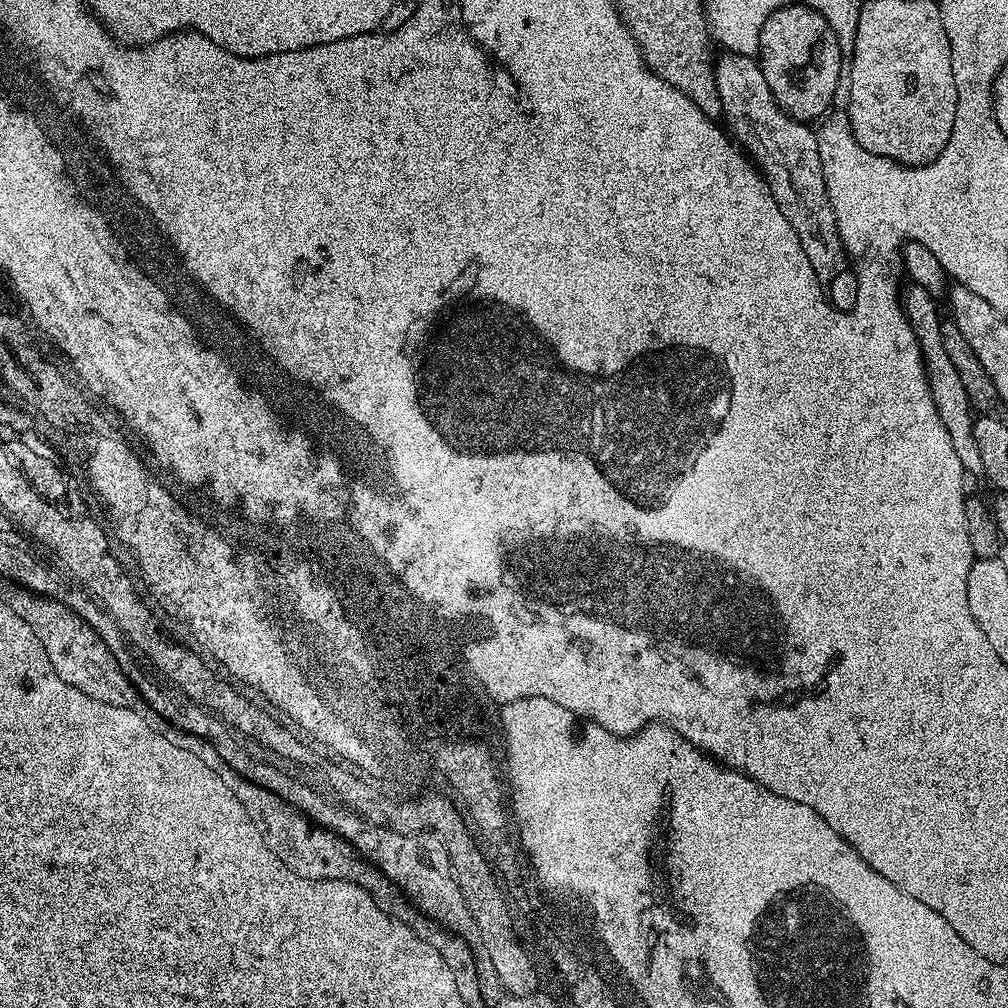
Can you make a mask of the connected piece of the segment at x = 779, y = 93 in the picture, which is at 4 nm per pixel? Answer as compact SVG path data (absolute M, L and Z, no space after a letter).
M790 2L780 8L762 26L758 63L766 78L766 86L774 94L778 106L788 116L805 122L819 121L832 108L834 86L842 71L838 38L830 30L830 22L803 2Z

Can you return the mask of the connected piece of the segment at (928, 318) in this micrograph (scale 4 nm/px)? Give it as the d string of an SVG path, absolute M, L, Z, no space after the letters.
M909 283L907 287L908 289L903 289L902 292L904 316L914 330L920 356L924 359L924 373L930 386L930 396L934 398L934 410L938 410L938 418L942 418L946 434L950 434L950 443L954 445L954 450L958 453L958 462L962 462L965 473L969 477L983 477L982 457L974 439L974 409L966 398L966 389L962 386L958 370L954 370L942 343L942 315L940 316L939 310L936 309L937 297L914 283Z

